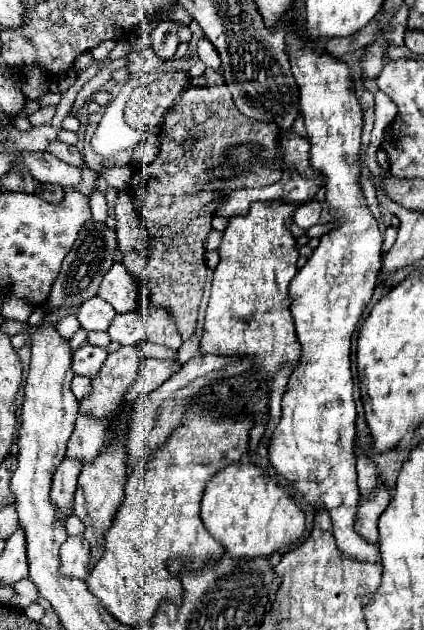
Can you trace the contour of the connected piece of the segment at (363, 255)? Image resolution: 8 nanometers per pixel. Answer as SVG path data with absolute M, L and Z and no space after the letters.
M294 30L286 36L288 56L292 64L292 74L300 88L300 112L306 122L306 132L310 140L310 162L314 172L324 178L326 188L326 206L336 226L320 238L318 248L314 248L310 260L290 282L290 312L296 324L296 336L302 344L302 364L294 378L290 380L284 398L282 398L282 418L274 430L272 442L268 446L270 464L278 476L286 480L296 494L310 502L314 508L324 508L332 520L332 534L338 550L354 560L378 564L380 552L378 546L368 542L356 532L358 520L358 502L360 492L356 484L356 456L354 456L354 418L356 406L352 398L352 374L350 374L350 342L356 324L372 298L376 286L376 274L382 262L382 234L376 218L366 206L362 194L360 176L362 176L362 108L354 94L354 84L350 80L350 70L344 62L326 56L322 50L312 50L302 46Z

